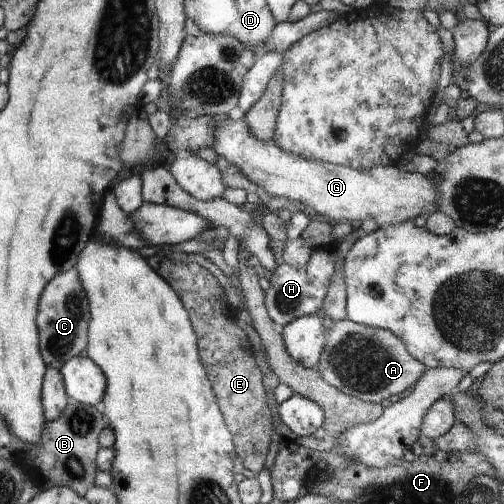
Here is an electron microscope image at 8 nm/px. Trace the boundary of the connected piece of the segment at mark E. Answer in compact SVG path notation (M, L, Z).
M162 254L146 258L146 262L176 291L188 311L197 334L197 347L204 370L233 436L235 453L242 458L245 468L258 474L265 467L264 461L272 442L270 436L275 427L266 401L263 372L254 361L246 333L236 323L235 312L226 304L223 287L210 271L198 263L175 264Z

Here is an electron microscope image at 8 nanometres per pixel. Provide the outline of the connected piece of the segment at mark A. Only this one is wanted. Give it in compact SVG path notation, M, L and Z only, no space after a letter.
M347 318L328 324L318 370L321 377L341 393L378 404L413 388L426 368L411 356L404 341L391 330L367 327Z

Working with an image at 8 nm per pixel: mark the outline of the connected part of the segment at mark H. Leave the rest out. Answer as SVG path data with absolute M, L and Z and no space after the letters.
M282 262L273 270L270 286L265 292L265 305L273 322L284 326L302 315L316 315L323 306L325 296L326 286L310 278L306 269L297 269Z

